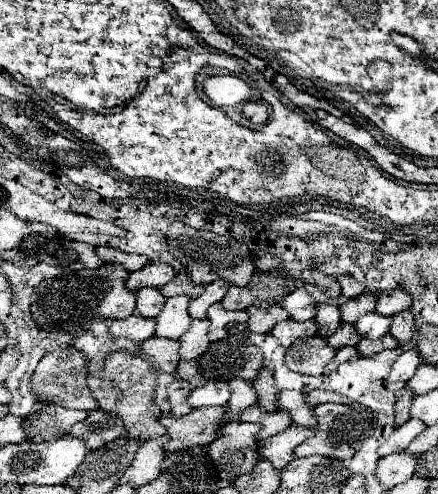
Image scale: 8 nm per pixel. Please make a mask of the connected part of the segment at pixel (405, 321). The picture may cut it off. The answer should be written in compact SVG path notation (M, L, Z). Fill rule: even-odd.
M404 310L404 312L398 312L396 316L392 316L390 334L398 340L400 346L404 346L410 340L412 328L414 328L414 316L410 310Z

